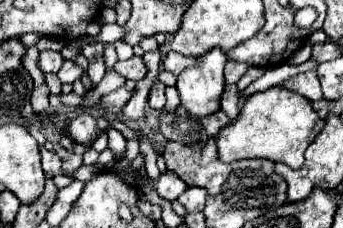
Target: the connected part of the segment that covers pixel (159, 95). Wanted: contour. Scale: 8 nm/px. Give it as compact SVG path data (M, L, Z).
M155 81L149 93L149 107L161 111L165 107L165 85L161 81Z

